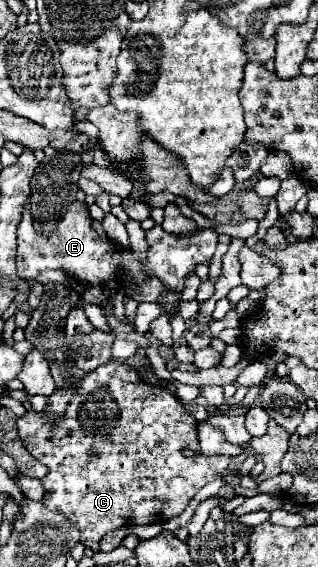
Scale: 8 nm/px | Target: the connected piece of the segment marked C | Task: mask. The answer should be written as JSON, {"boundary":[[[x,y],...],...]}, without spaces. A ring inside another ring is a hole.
{"boundary":[[[111,361],[91,373],[93,375],[85,375],[61,417],[30,410],[17,419],[17,429],[25,449],[49,467],[47,477],[41,479],[47,491],[41,503],[67,515],[67,519],[81,529],[81,543],[97,551],[101,537],[117,527],[165,523],[181,515],[203,485],[231,471],[231,457],[205,457],[201,453],[185,457],[181,453],[183,447],[199,451],[195,417],[185,411],[183,403],[175,399],[167,387],[145,383],[129,363]],[[89,449],[97,451],[97,457],[89,457]]]}

